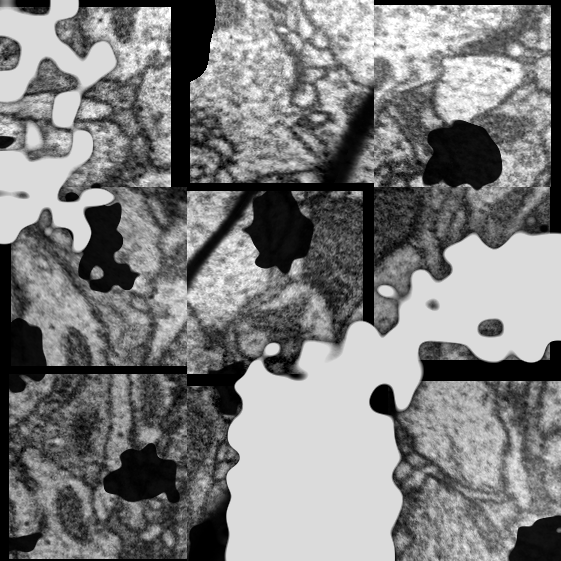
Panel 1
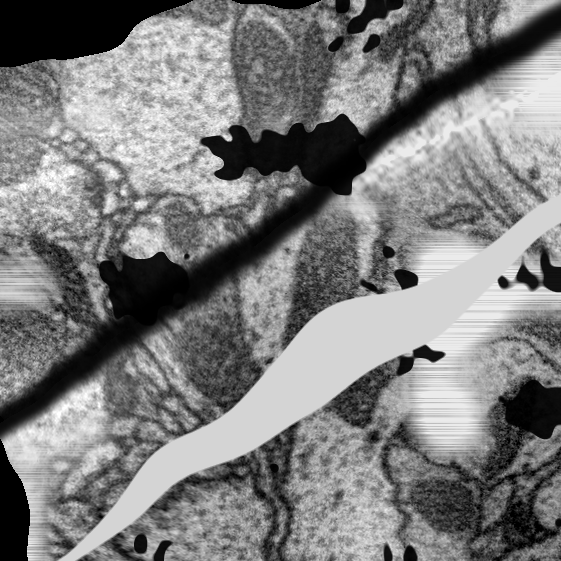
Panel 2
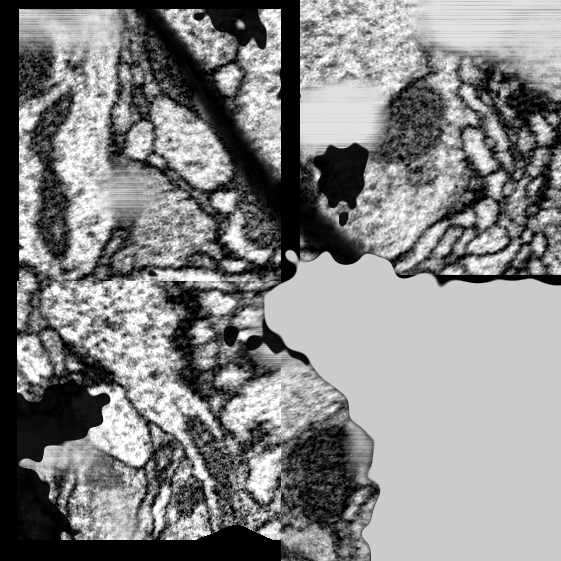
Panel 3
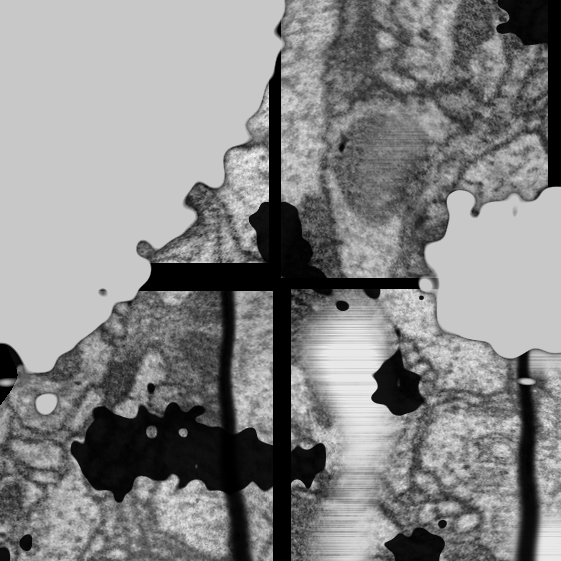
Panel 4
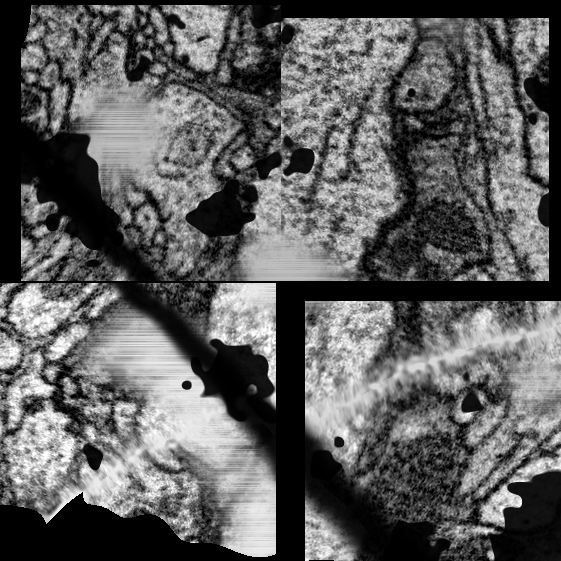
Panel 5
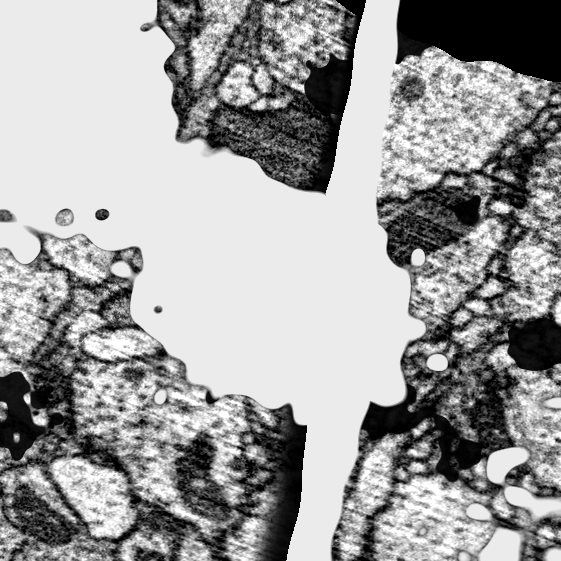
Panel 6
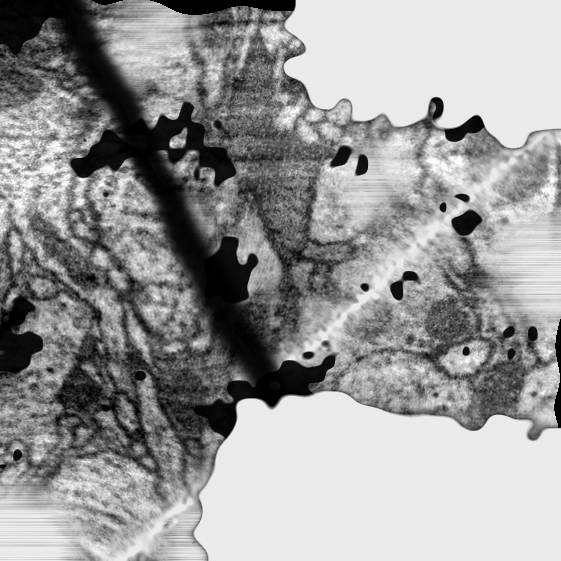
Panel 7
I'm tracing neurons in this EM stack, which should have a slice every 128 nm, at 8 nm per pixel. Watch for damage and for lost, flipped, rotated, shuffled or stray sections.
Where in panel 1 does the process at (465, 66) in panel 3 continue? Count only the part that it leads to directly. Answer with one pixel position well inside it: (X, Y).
(307, 75)

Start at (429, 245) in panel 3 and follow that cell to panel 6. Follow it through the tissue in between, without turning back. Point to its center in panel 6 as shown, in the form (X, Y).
(493, 286)

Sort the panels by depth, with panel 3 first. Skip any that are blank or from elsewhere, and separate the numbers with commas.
3, 1, 6, 7, 2, 4, 5

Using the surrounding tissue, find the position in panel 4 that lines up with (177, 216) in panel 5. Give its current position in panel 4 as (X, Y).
(503, 505)

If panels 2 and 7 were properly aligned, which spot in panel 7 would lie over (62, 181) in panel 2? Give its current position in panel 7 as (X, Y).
(63, 110)

